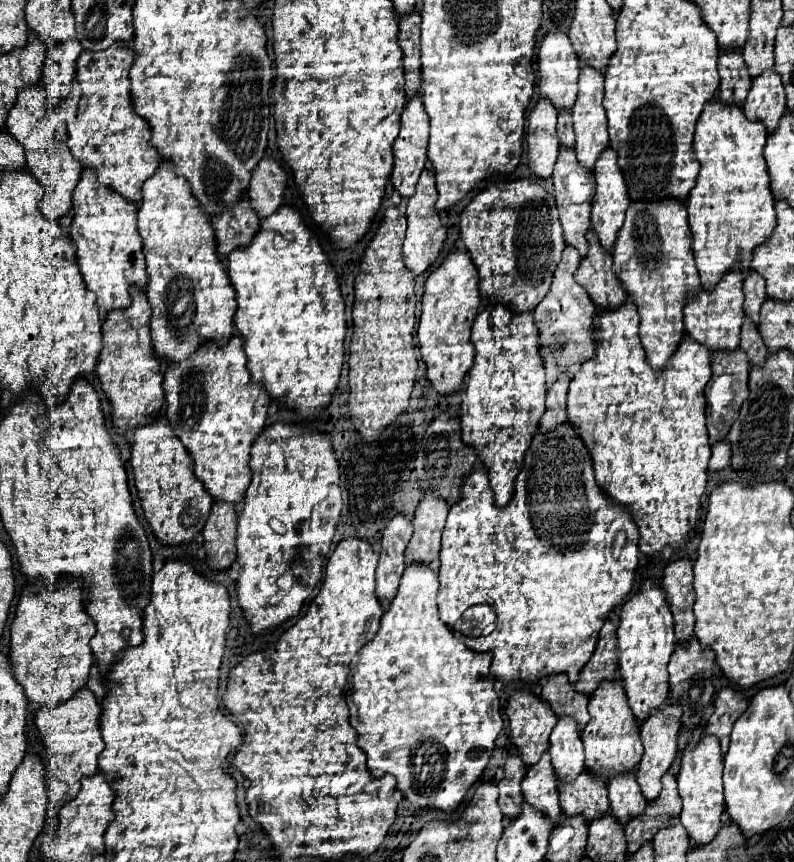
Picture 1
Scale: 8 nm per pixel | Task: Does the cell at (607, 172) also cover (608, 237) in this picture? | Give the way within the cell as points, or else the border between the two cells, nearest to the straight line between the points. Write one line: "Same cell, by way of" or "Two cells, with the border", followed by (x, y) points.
Same cell, by way of (622, 204), (606, 212)

